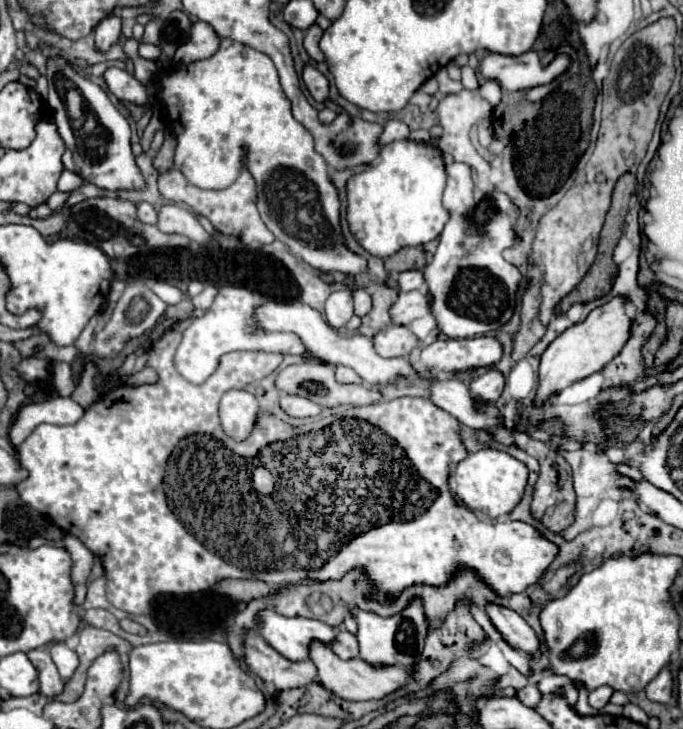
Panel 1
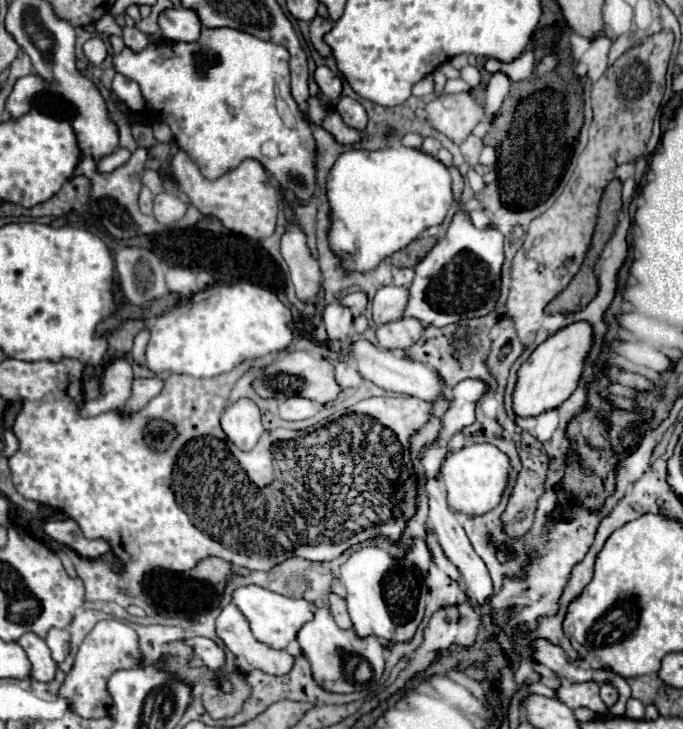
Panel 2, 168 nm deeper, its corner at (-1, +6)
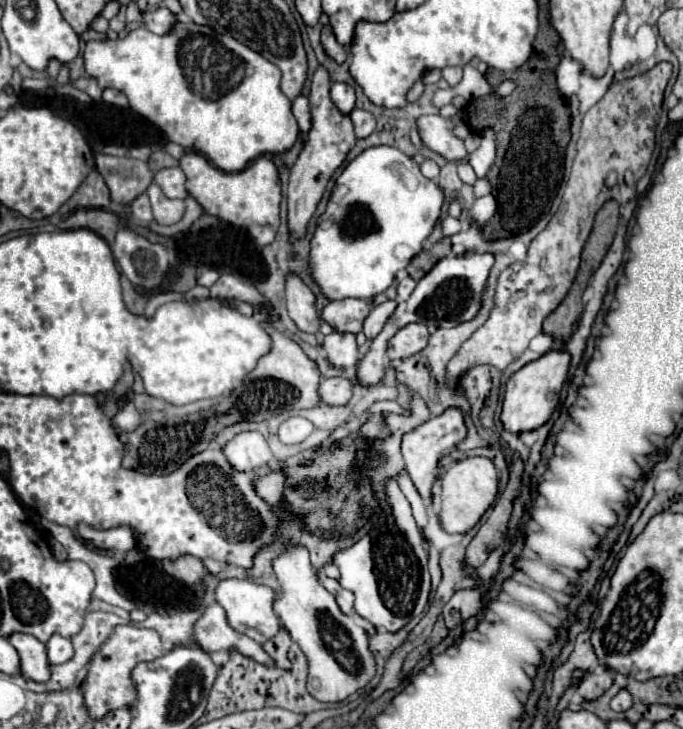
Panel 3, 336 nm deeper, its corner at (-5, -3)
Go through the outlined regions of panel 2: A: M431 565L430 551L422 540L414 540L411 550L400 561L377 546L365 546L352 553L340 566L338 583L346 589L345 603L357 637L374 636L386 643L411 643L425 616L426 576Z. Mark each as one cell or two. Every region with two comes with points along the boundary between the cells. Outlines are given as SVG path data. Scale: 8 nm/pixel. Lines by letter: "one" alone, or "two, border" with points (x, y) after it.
A: one

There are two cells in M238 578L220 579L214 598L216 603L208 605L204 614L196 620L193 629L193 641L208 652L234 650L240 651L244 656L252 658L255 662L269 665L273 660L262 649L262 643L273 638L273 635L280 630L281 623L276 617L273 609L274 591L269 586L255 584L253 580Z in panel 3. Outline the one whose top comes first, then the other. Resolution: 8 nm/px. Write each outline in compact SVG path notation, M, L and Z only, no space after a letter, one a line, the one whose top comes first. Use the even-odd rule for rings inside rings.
M239 576L238 578L220 579L216 590L214 590L214 598L216 598L217 605L225 613L225 621L232 629L237 630L241 635L252 638L253 641L262 643L267 642L268 639L273 638L273 635L280 630L281 623L276 617L273 609L273 595L274 591L269 586L262 586L262 584L255 584L253 580L245 579Z
M217 603L208 605L204 614L196 620L193 641L210 653L217 651L232 653L236 650L254 659L255 662L265 665L273 663L273 660L262 649L262 645L248 636L241 635L228 625L228 621L225 621L224 610Z

